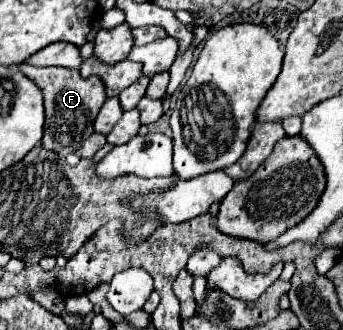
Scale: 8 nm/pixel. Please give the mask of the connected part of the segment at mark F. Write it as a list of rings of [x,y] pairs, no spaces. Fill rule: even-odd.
[[[21,63],[19,69],[41,87],[45,97],[45,135],[43,147],[65,157],[67,153],[79,151],[83,141],[93,133],[93,121],[105,103],[105,85],[97,77],[89,81],[81,79],[79,69],[61,69],[61,67],[33,67]]]

